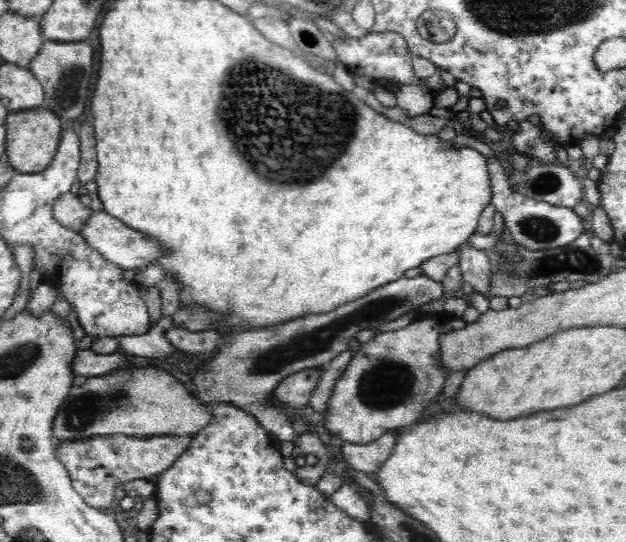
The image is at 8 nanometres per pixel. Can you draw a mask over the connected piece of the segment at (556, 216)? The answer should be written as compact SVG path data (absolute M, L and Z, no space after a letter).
M488 158L488 172L491 172L492 202L496 210L502 214L504 232L514 239L520 247L530 251L548 251L551 248L564 247L572 244L582 234L587 224L573 208L554 206L549 202L538 201L522 196L517 190L507 186L503 167L497 158Z

